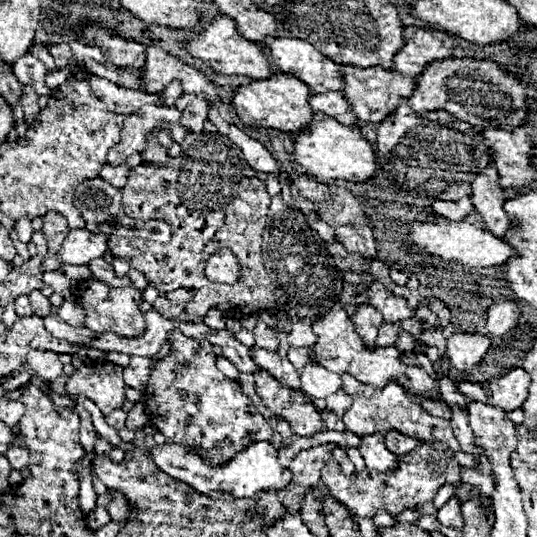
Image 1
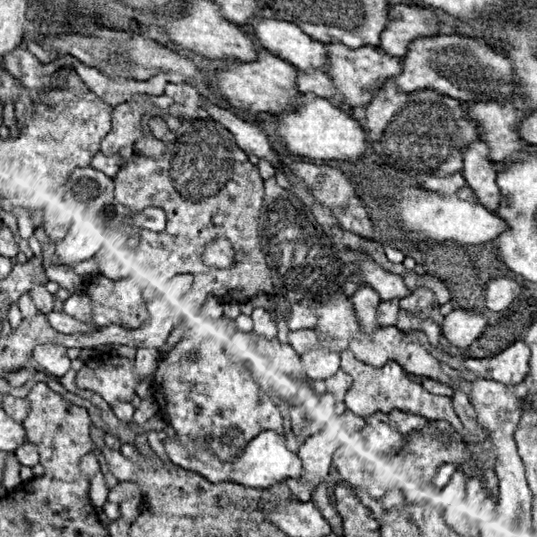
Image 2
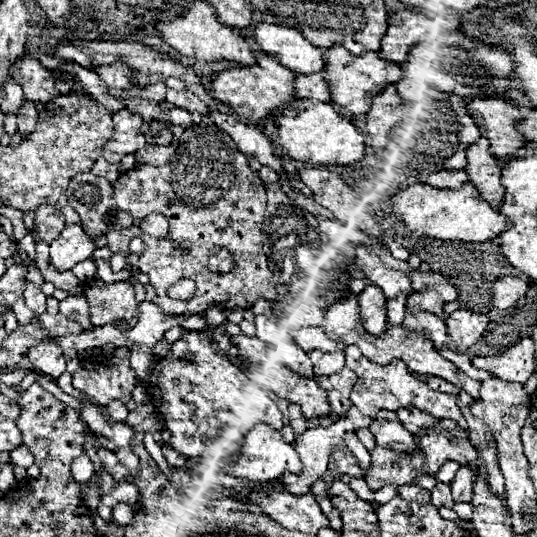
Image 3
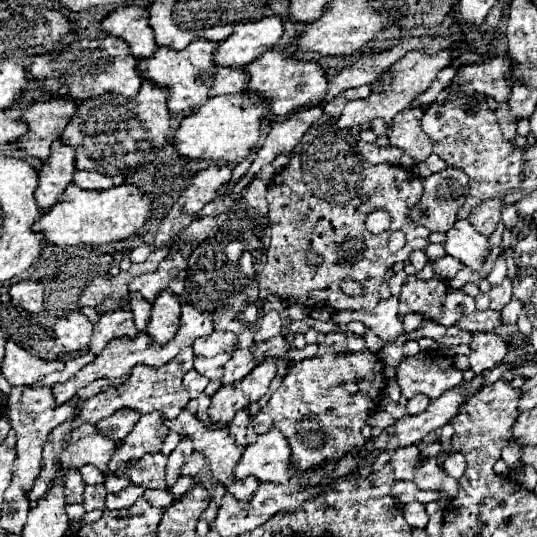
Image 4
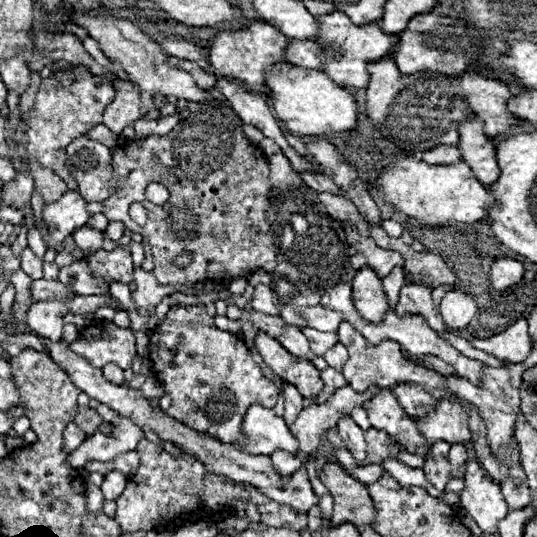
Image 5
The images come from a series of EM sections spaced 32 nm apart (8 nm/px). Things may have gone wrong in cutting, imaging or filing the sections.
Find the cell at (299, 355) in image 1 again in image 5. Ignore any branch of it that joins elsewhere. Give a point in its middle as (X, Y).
(326, 321)

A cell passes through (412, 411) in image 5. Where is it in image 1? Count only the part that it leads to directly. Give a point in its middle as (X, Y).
(400, 445)

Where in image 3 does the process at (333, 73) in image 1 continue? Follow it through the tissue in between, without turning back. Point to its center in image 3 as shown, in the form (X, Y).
(285, 45)

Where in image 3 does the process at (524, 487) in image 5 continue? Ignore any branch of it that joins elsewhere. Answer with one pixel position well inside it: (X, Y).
(503, 406)

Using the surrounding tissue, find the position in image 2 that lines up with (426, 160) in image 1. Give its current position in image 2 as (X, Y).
(417, 138)

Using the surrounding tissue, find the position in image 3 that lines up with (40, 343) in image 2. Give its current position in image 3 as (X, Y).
(34, 345)

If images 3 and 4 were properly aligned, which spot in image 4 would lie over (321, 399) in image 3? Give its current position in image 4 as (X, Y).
(217, 403)

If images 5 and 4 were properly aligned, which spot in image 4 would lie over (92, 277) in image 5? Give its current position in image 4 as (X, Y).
(440, 306)

